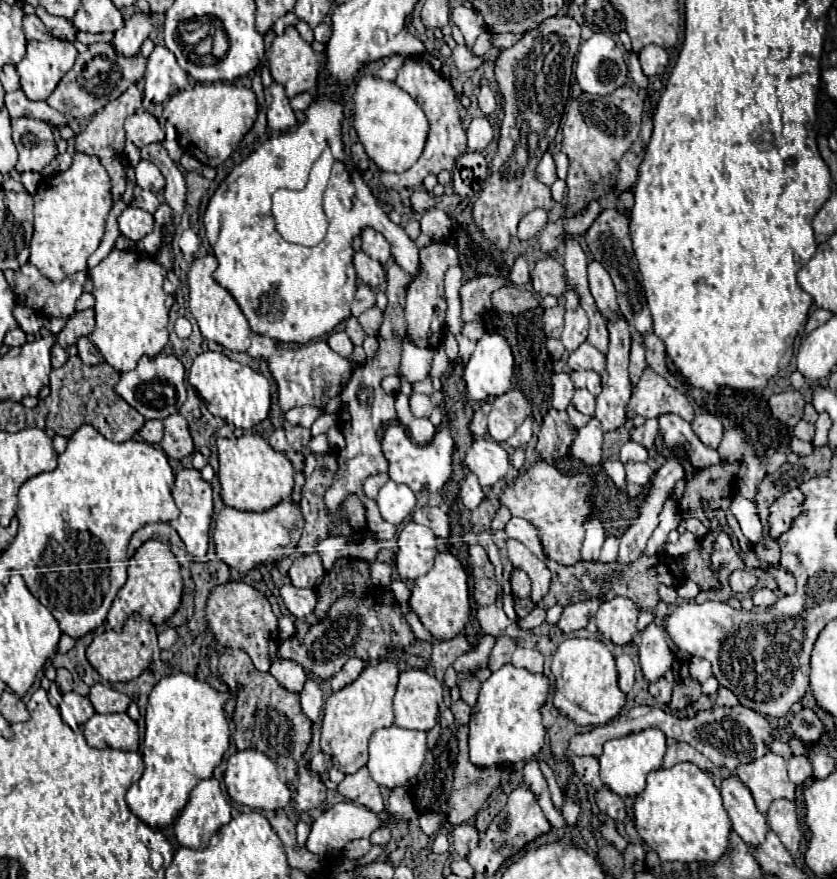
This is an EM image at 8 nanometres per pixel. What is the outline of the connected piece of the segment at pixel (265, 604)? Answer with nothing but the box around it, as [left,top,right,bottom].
[207,581,281,671]

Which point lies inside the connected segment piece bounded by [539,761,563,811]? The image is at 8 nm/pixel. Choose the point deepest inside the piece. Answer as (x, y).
(556, 793)

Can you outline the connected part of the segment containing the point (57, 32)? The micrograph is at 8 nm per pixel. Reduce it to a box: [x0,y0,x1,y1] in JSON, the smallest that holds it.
[37,7,75,43]

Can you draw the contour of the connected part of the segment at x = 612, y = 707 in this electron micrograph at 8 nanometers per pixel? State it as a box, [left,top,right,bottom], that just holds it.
[551,637,625,725]

